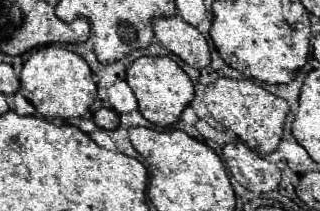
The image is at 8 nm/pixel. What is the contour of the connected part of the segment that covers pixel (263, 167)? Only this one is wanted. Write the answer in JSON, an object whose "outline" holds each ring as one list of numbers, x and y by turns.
{"outline":[[233,139,223,147,223,157,231,175,249,191,267,193,281,183,281,171,275,163,257,155,241,139]]}

